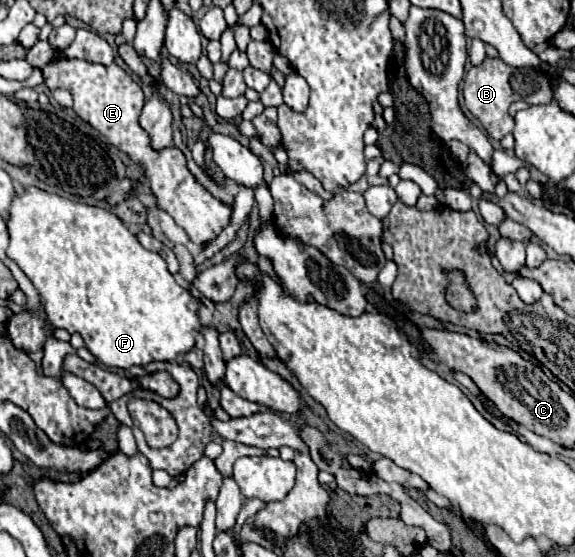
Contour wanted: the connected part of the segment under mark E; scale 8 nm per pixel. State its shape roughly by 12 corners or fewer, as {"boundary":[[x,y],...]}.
{"boundary":[[117,64],[43,68],[75,114],[141,164],[149,188],[203,248],[231,222],[177,148],[139,128],[141,86]]}

